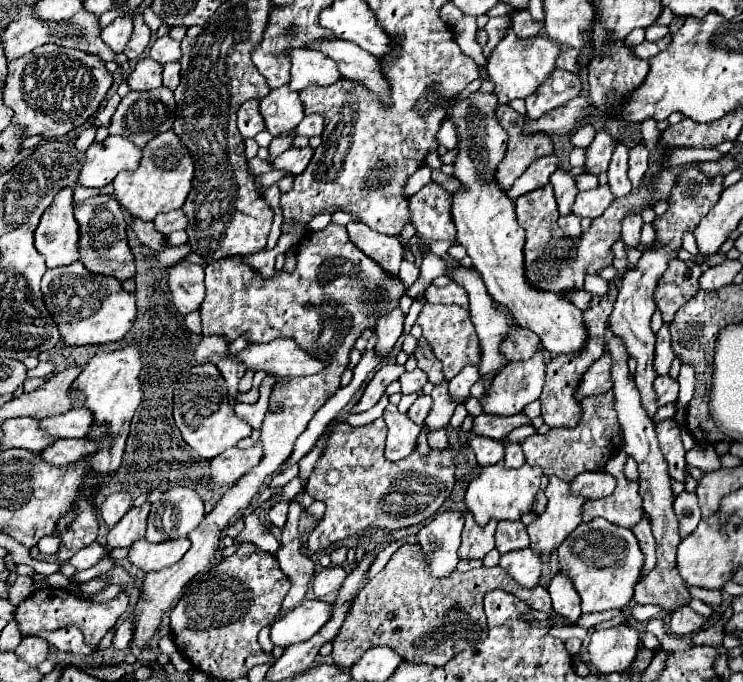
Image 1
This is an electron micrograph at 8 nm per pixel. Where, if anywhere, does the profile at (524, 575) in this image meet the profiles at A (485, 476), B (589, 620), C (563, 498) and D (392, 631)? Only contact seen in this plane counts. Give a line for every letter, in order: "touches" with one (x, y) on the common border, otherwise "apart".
A: apart
B: apart
C: touches (534, 551)
D: touches (515, 580)

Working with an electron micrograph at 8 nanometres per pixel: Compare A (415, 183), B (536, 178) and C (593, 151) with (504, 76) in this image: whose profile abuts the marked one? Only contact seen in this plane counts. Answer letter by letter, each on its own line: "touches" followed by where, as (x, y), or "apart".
A: apart
B: apart
C: apart

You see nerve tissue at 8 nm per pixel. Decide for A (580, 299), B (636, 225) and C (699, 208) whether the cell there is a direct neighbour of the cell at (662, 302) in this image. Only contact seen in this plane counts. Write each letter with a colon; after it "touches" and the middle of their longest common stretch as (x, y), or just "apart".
A: apart
B: apart
C: touches (659, 279)

